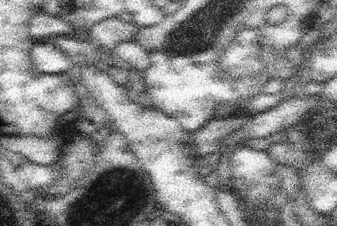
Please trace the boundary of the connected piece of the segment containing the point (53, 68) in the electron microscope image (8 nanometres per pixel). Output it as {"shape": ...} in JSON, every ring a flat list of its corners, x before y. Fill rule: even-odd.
{"shape":[[48,39,36,42,31,50,31,60,36,70,44,74,60,74,74,67,66,52]]}

